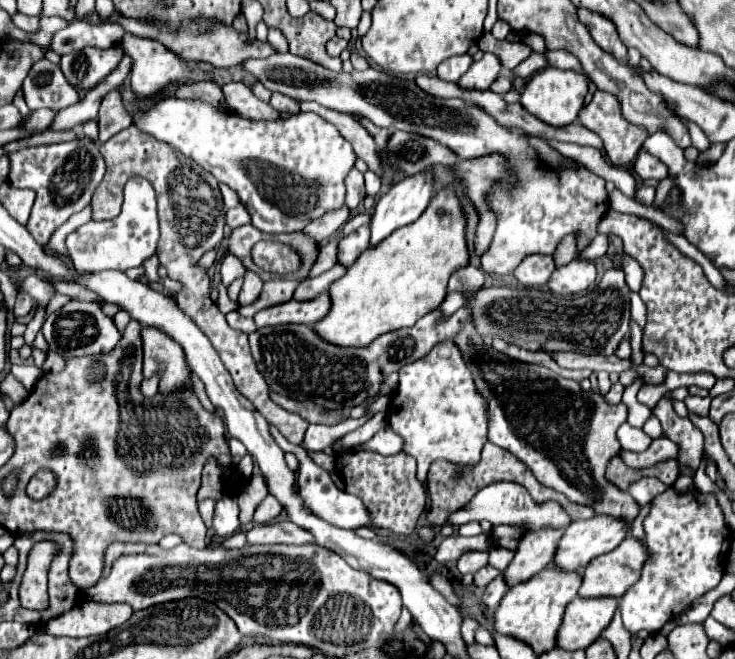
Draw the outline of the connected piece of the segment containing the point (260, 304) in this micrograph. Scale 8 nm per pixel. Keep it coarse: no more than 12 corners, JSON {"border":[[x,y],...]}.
{"border":[[301,280],[265,282],[261,296],[241,306],[241,316],[291,300]]}

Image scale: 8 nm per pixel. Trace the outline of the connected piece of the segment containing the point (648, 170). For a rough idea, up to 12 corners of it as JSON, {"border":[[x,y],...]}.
{"border":[[639,150],[633,170],[641,178],[663,180],[667,166]]}

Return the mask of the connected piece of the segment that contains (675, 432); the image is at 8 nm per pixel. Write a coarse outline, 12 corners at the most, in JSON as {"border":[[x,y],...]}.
{"border":[[659,400],[653,414],[663,436],[679,446],[679,464],[695,474],[703,434],[671,402]]}

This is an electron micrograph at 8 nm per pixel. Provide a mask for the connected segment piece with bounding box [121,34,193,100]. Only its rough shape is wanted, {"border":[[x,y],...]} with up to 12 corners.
{"border":[[123,36],[135,98],[193,82],[193,68],[157,40]]}

